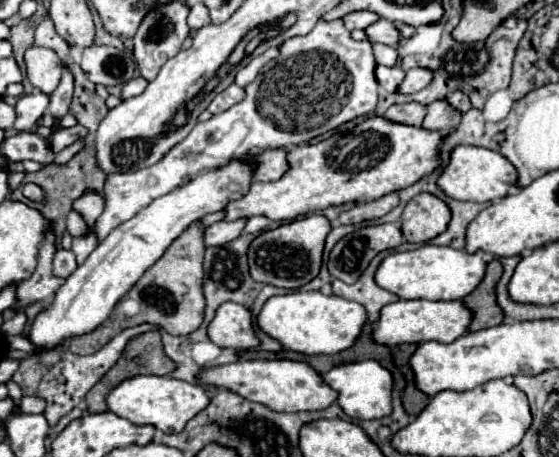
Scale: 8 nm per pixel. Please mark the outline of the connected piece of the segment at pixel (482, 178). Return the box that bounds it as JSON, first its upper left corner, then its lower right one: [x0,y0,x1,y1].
[438,145,518,203]

